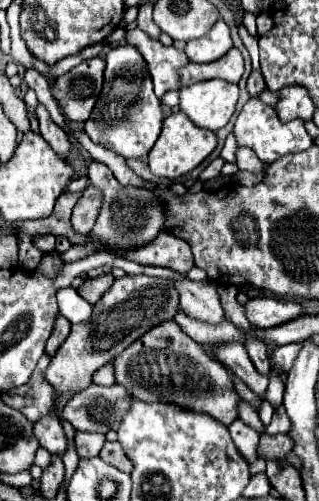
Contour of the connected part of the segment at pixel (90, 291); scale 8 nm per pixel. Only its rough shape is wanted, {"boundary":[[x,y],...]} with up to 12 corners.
{"boundary":[[112,274],[88,278],[78,286],[78,294],[88,304],[94,302],[114,284]]}

